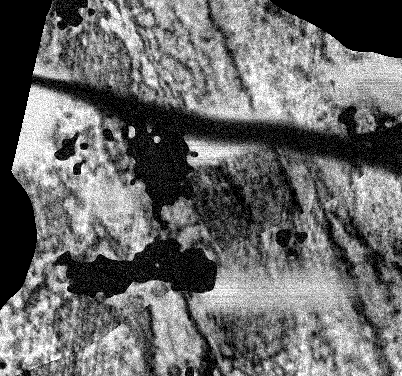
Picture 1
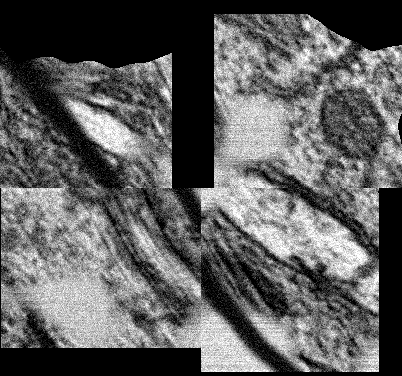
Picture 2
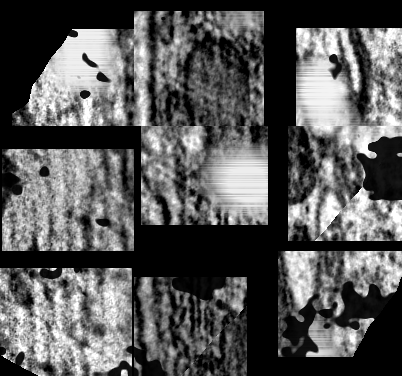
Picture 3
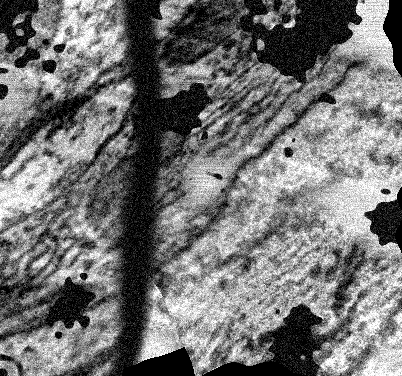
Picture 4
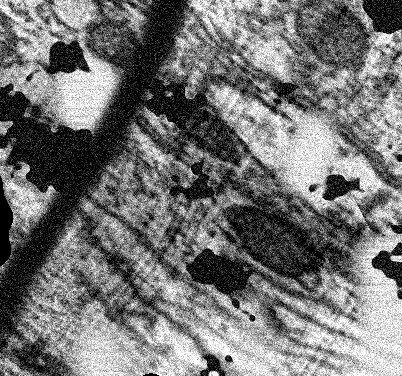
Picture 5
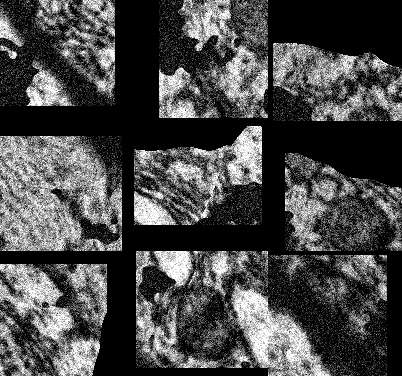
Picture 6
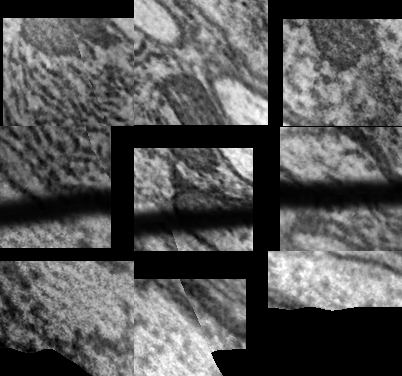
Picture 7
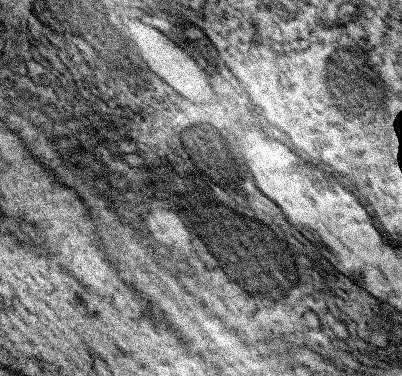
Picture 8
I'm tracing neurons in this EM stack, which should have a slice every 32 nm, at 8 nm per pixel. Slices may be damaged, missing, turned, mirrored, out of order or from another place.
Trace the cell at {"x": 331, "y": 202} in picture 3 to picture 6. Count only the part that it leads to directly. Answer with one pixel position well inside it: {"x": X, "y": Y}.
{"x": 149, "y": 212}

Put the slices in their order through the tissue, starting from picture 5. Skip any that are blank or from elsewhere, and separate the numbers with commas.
5, 2, 6, 7, 8, 4, 3, 1

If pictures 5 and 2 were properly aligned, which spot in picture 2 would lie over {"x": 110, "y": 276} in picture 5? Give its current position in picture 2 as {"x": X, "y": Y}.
{"x": 133, "y": 282}

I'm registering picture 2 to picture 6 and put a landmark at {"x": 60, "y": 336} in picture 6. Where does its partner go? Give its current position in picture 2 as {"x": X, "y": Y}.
{"x": 358, "y": 274}

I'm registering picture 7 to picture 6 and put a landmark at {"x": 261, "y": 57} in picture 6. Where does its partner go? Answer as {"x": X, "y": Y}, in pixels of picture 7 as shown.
{"x": 355, "y": 73}

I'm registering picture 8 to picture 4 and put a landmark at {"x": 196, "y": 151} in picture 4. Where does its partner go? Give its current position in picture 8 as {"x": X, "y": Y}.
{"x": 128, "y": 182}

